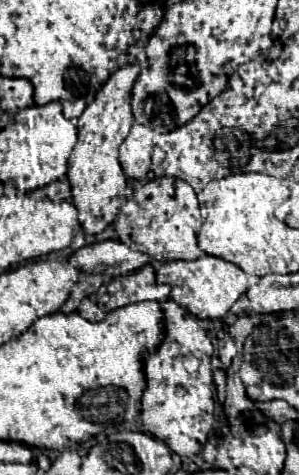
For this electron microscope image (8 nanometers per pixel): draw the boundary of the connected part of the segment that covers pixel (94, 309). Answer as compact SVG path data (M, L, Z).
M86 299L86 301L80 305L80 313L82 313L82 317L88 319L88 321L100 321L100 319L104 319L104 315L106 315L104 307L98 305L94 299Z

